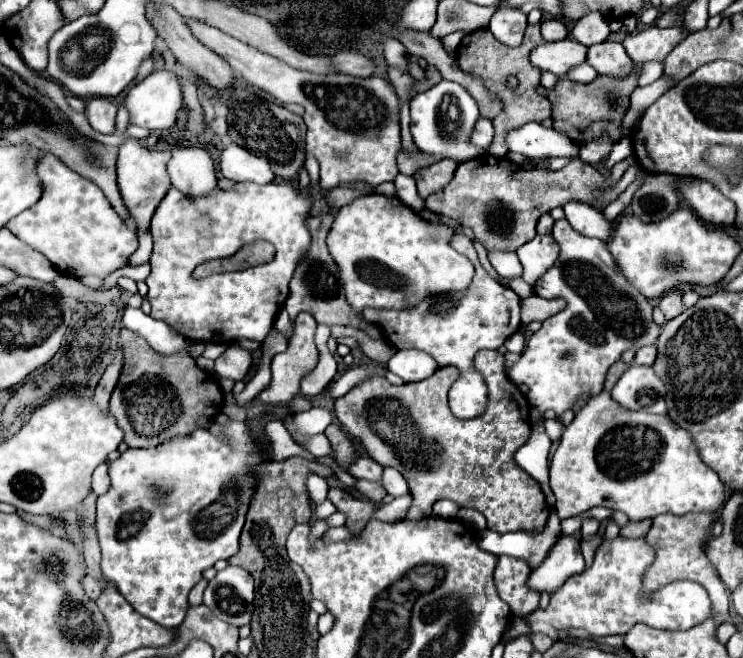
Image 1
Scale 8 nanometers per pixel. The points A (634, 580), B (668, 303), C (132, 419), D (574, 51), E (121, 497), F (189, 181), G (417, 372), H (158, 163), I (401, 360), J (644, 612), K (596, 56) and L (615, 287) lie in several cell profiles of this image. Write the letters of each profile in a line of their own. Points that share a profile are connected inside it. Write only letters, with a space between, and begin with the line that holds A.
A J
B
C
D
E
F
G I
H
K
L

